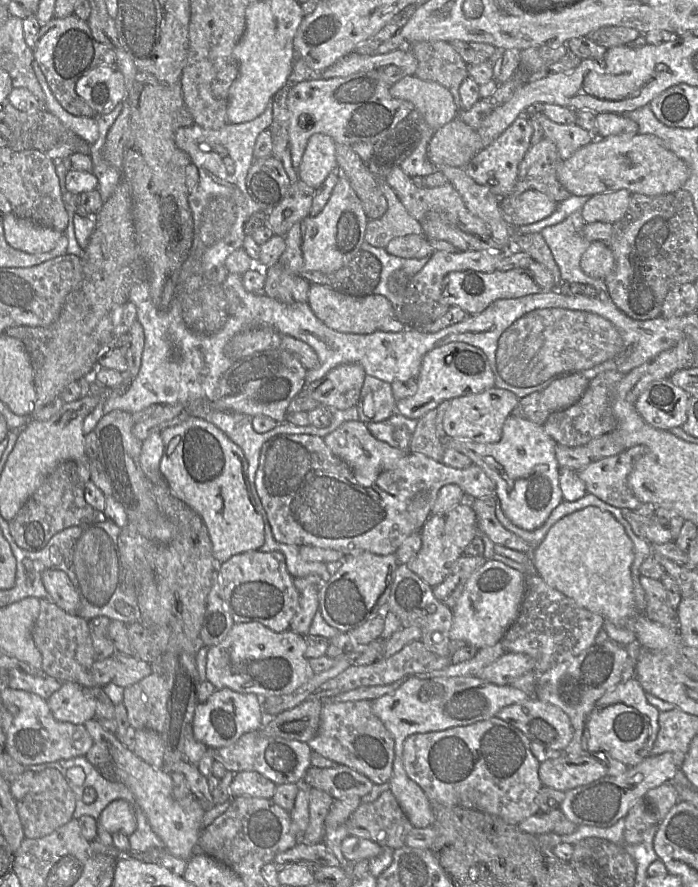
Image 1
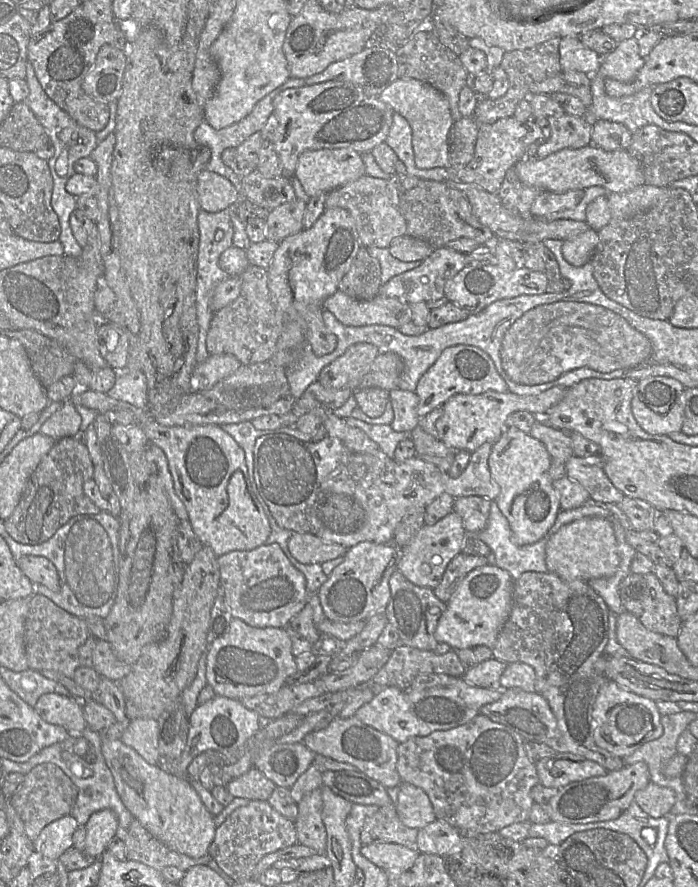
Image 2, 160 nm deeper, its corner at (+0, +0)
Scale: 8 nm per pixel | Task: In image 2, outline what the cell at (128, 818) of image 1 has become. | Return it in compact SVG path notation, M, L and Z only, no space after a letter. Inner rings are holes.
M110 809L93 813L87 823L84 853L100 859L111 839L116 835L118 817Z

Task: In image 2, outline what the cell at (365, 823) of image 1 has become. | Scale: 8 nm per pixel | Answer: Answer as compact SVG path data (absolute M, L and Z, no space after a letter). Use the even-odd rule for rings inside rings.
M389 803L379 807L377 812L366 818L360 839L362 845L396 843L414 847L418 830L405 826L399 819L396 806Z

